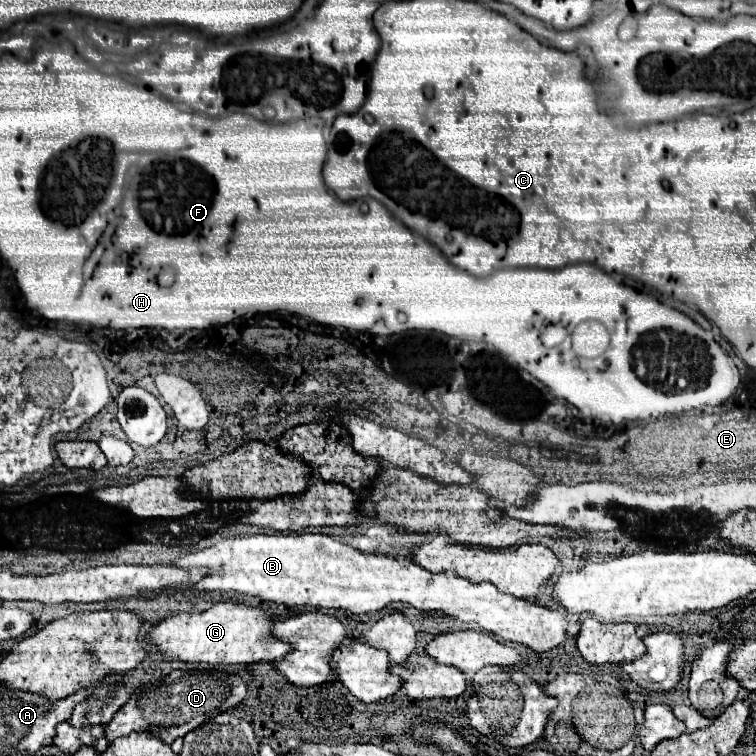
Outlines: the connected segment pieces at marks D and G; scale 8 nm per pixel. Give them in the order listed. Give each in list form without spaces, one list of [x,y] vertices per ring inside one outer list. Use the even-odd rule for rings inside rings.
[[[174,670],[158,686],[134,690],[126,706],[122,706],[122,710],[118,710],[118,714],[114,714],[106,726],[106,738],[112,742],[118,736],[128,736],[130,732],[148,728],[152,734],[158,734],[160,740],[172,744],[172,740],[182,738],[186,732],[198,728],[212,716],[236,708],[236,704],[240,704],[248,692],[250,688],[240,676],[210,670]]]
[[[216,602],[212,608],[200,614],[174,614],[164,618],[148,636],[168,660],[182,662],[208,662],[208,664],[252,664],[252,662],[280,662],[290,646],[278,642],[270,634],[274,616],[262,608],[236,604],[236,602]]]

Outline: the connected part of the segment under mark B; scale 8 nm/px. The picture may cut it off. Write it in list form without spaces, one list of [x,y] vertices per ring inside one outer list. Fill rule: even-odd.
[[[300,532],[300,534],[254,534],[254,536],[236,536],[220,540],[218,544],[204,548],[200,552],[188,552],[178,556],[172,566],[176,568],[208,568],[208,574],[188,586],[166,586],[162,592],[168,596],[188,596],[188,594],[202,594],[202,592],[238,592],[256,596],[260,600],[270,600],[276,604],[288,604],[288,606],[316,606],[316,608],[340,608],[348,614],[372,614],[382,608],[386,608],[390,602],[404,602],[412,608],[418,608],[422,612],[446,612],[450,616],[456,616],[462,622],[476,622],[484,632],[496,634],[504,640],[518,642],[530,646],[534,652],[546,652],[554,646],[558,646],[566,636],[568,620],[558,610],[548,610],[544,606],[538,606],[536,602],[526,602],[520,598],[514,598],[510,594],[500,592],[494,584],[482,582],[472,584],[464,578],[458,578],[450,572],[444,574],[432,574],[428,570],[422,570],[422,566],[408,562],[408,560],[396,560],[388,556],[378,554],[362,554],[332,536],[326,534],[314,534],[314,532]]]

